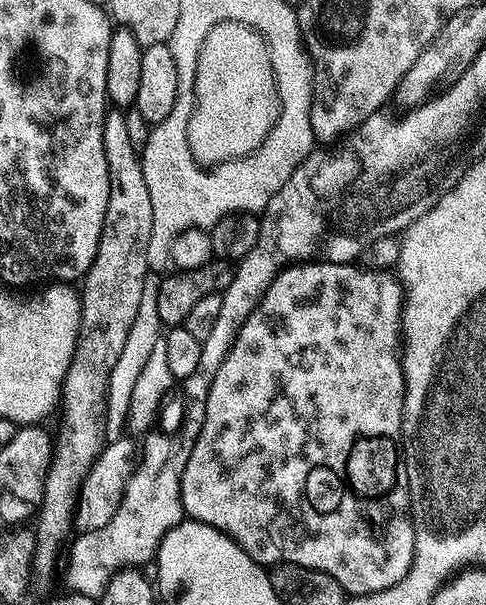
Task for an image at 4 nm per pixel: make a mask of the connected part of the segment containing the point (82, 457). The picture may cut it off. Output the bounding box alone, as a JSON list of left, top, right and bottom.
[33,112,155,582]

